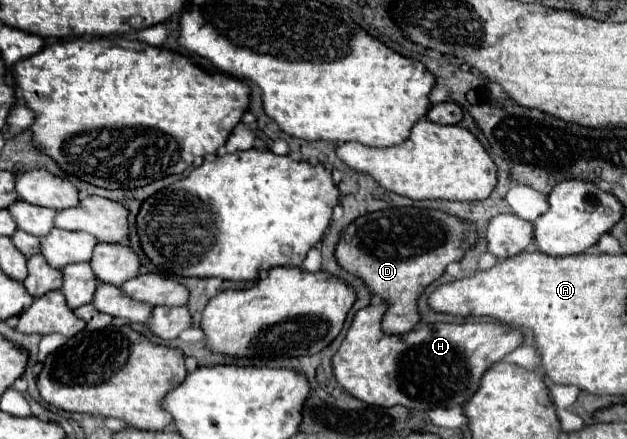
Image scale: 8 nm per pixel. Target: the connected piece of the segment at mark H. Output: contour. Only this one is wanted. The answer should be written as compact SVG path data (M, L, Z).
M378 304L378 306L366 306L362 310L358 310L354 314L354 320L346 332L346 338L344 342L340 344L338 352L334 354L332 358L332 374L336 378L336 382L340 384L340 388L356 398L360 398L362 402L366 404L372 404L372 406L396 406L396 404L402 404L406 408L412 408L412 410L432 410L432 408L448 408L448 406L460 406L466 402L466 398L470 398L474 394L474 390L478 388L480 384L480 378L482 374L494 364L494 362L500 362L506 354L510 354L514 348L518 348L522 344L522 334L512 328L512 326L506 326L506 324L498 324L498 322L480 322L480 324L424 324L416 330L410 330L402 336L388 336L388 334L382 334L380 332L380 318L384 314L386 306L384 304Z

